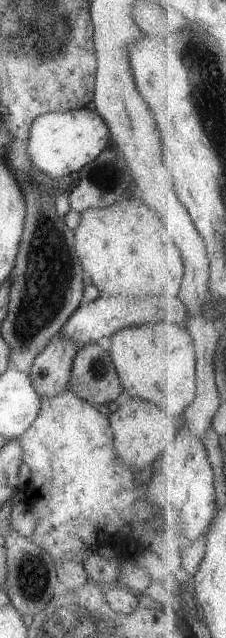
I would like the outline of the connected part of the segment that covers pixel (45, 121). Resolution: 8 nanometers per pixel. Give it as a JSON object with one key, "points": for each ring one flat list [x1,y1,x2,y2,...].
{"points":[[84,107,80,110,38,116,30,126,25,149,34,168,52,178,64,178,98,158,100,152,110,145,110,140,110,130,106,121,96,110]]}

